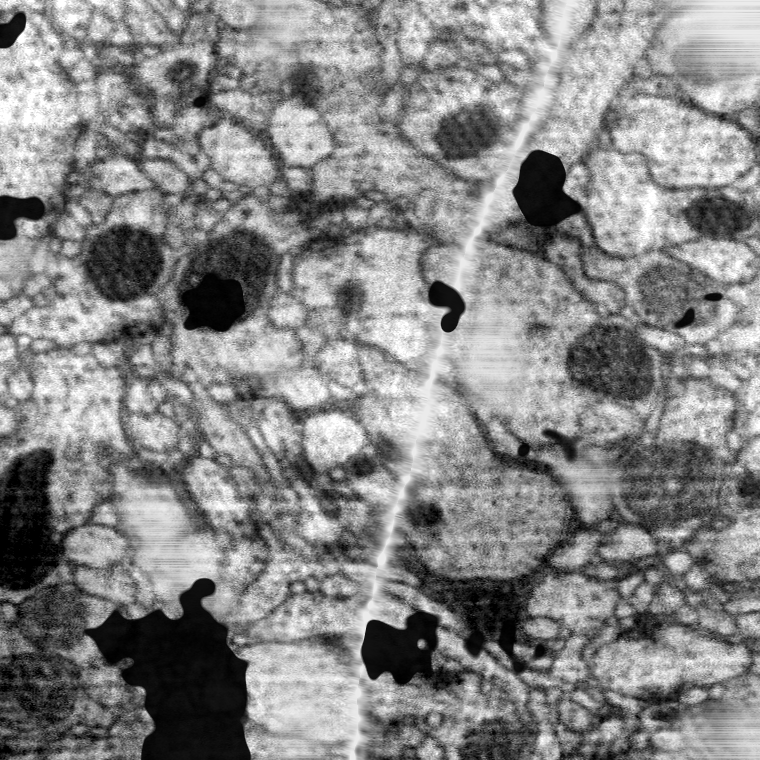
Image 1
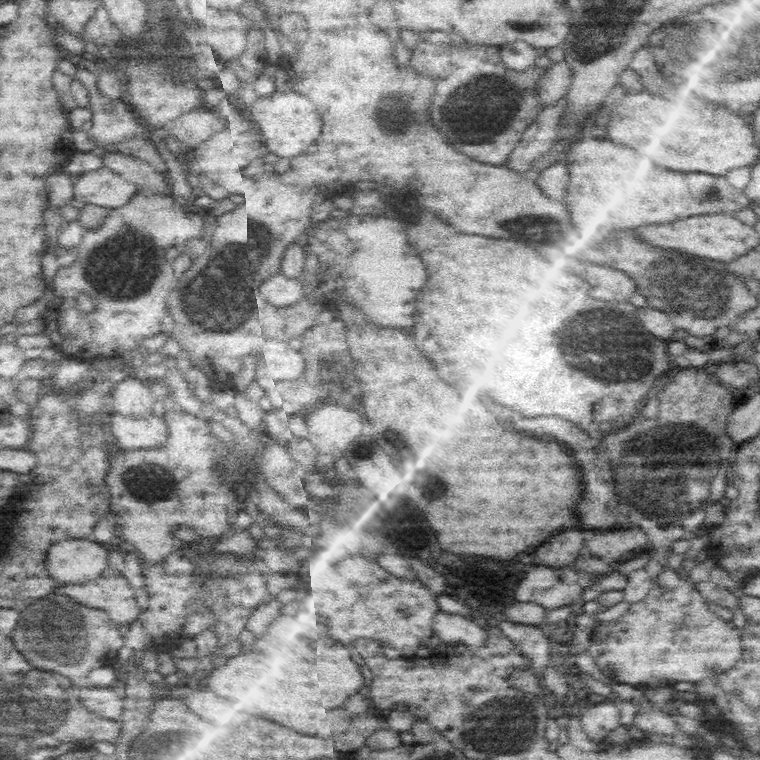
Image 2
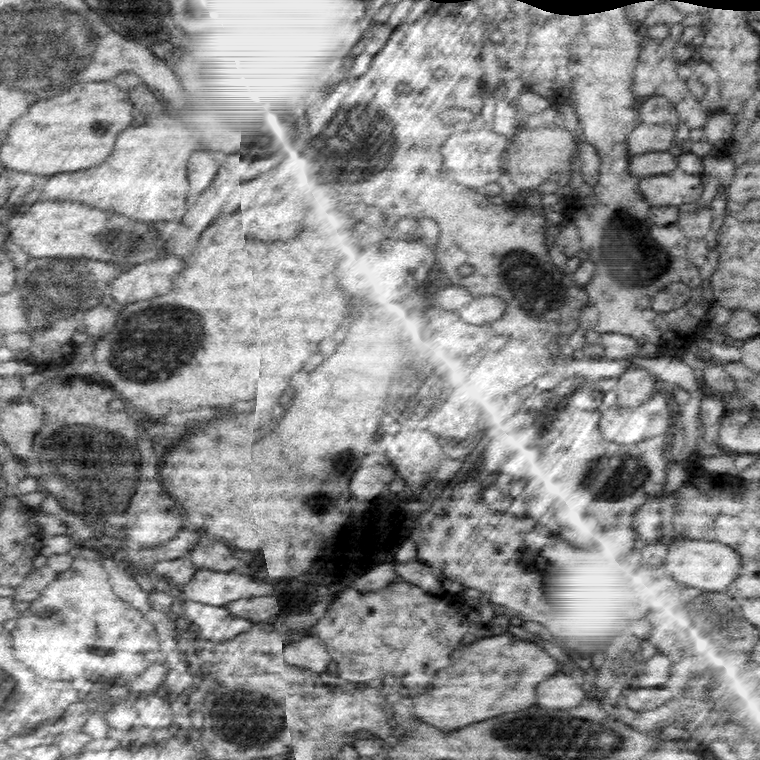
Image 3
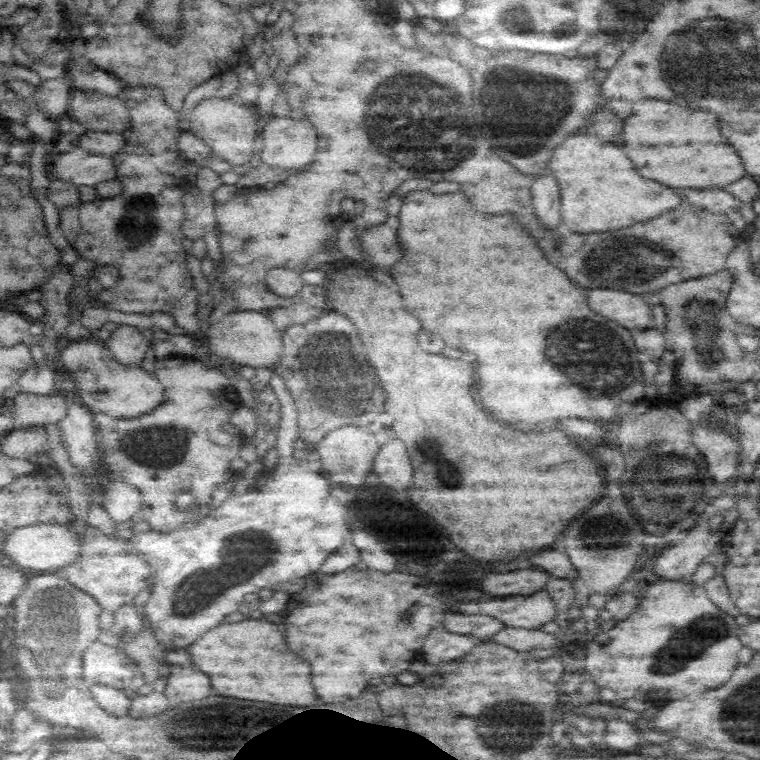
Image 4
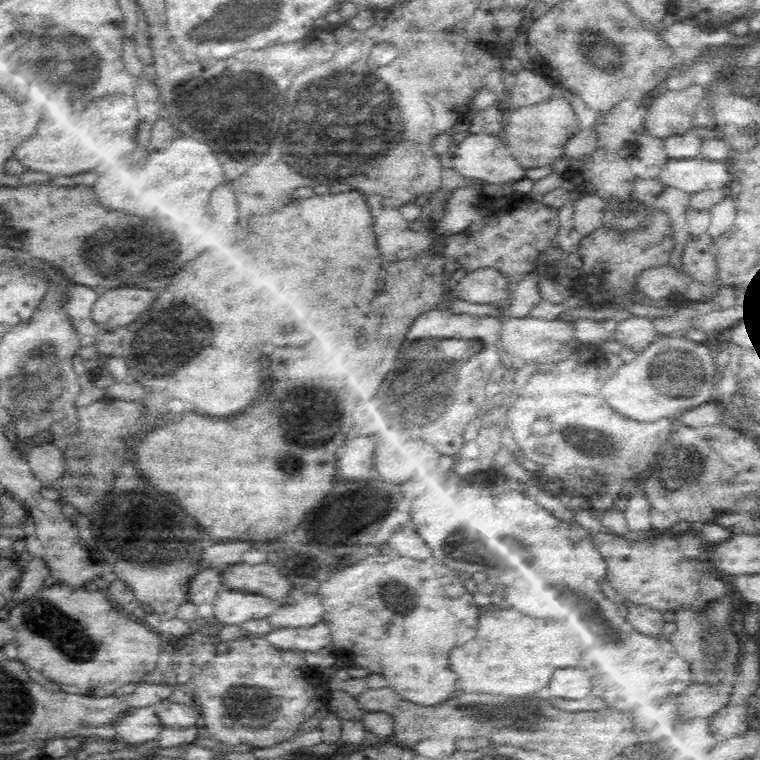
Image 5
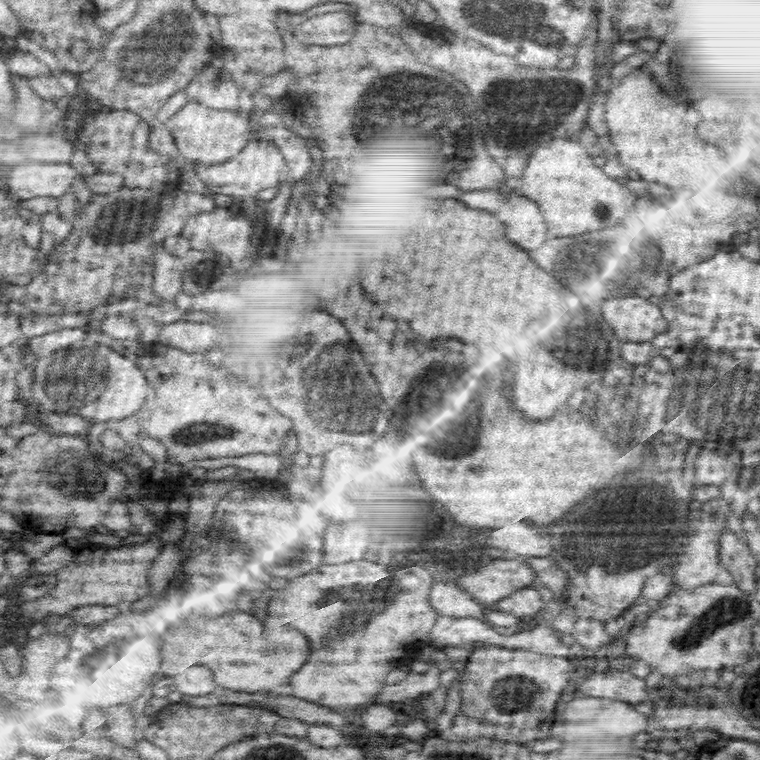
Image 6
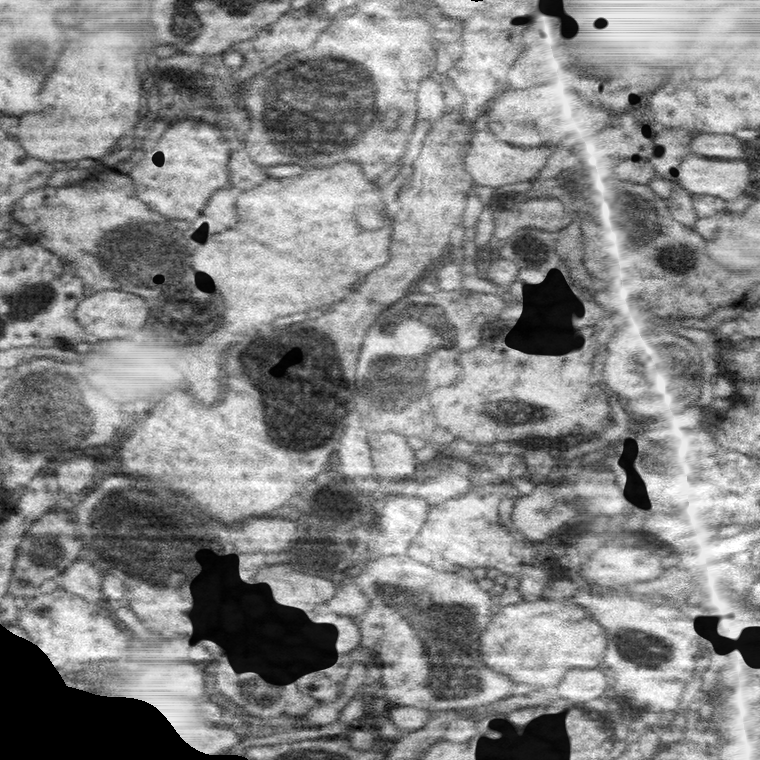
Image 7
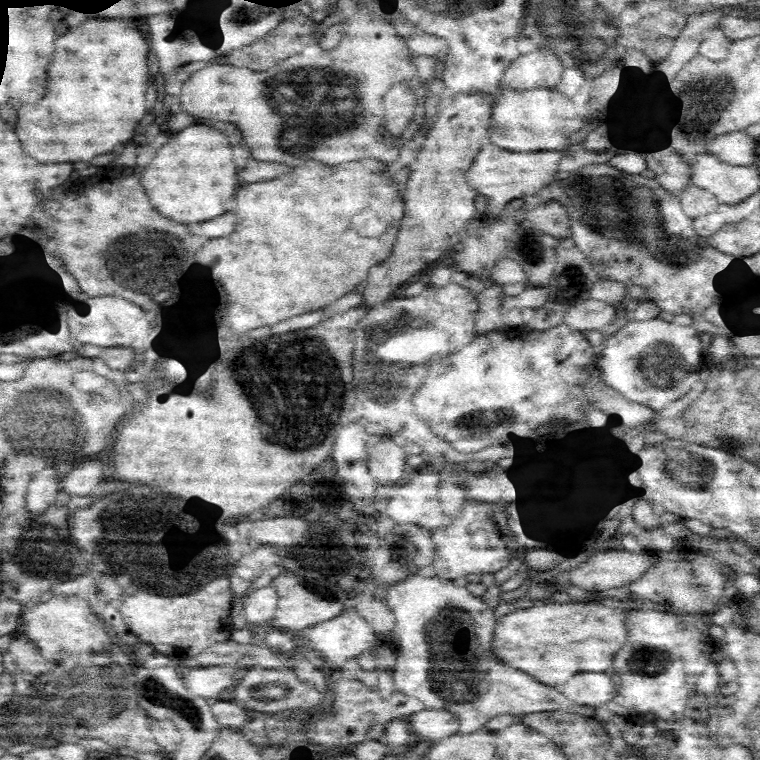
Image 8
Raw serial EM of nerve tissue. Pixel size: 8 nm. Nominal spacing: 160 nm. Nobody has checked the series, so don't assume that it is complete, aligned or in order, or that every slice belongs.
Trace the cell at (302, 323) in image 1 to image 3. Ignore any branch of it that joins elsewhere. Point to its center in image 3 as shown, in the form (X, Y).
(482, 310)

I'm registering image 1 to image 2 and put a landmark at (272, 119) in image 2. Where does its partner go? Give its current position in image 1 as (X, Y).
(277, 132)

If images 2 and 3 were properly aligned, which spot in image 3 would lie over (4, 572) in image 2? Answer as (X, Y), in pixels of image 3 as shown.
(759, 572)

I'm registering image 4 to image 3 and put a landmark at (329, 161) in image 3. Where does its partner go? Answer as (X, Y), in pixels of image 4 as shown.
(436, 140)

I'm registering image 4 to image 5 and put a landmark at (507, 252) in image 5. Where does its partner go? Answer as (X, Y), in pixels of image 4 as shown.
(259, 246)

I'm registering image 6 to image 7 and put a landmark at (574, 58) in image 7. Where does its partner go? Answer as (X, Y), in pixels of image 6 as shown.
(168, 63)

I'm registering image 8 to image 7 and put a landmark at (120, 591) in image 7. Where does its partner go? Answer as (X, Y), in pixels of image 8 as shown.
(121, 597)

